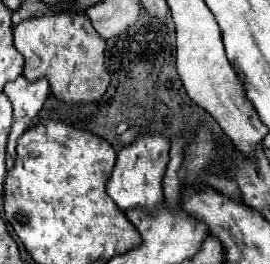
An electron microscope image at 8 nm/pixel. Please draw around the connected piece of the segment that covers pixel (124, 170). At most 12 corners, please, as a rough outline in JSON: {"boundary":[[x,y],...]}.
{"boundary":[[140,134],[118,152],[106,192],[122,212],[154,210],[170,140]]}

